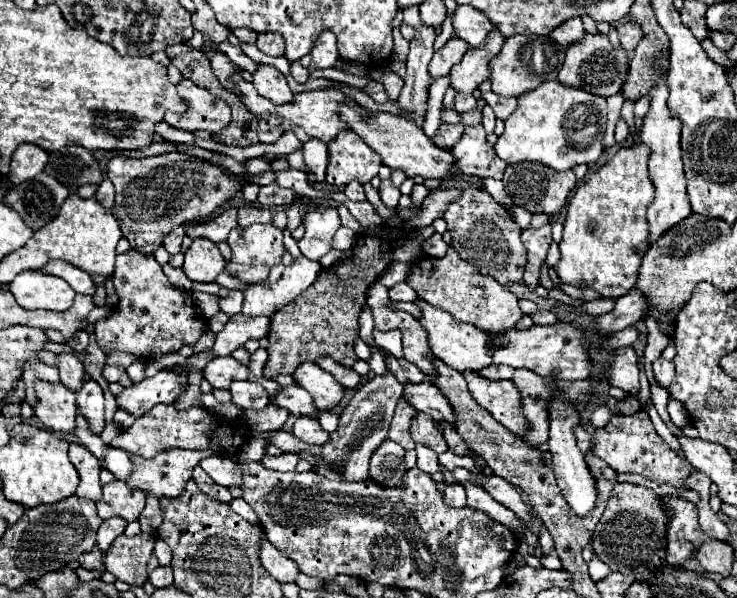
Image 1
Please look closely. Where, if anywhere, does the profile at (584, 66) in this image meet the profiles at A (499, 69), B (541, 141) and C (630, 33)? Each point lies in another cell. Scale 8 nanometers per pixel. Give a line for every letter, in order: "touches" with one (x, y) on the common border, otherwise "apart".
A: touches (562, 63)
B: touches (580, 88)
C: touches (625, 49)

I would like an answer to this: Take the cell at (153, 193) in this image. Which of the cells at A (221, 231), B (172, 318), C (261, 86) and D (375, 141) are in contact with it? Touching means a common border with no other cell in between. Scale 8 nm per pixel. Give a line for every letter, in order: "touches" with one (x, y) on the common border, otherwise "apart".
A: touches (194, 221)
B: touches (141, 252)
C: apart
D: apart

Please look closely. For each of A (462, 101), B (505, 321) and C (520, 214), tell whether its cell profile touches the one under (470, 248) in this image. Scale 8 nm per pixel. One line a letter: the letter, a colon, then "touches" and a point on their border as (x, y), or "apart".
A: apart
B: touches (475, 267)
C: touches (514, 220)

